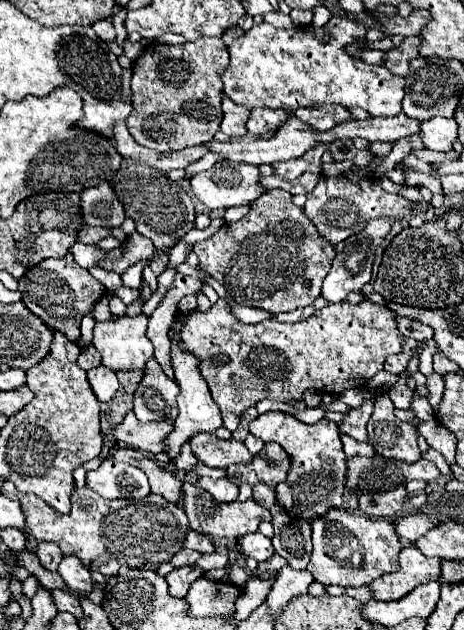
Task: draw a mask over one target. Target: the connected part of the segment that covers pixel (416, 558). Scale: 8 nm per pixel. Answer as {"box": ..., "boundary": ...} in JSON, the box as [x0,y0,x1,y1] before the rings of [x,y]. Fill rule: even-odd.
{"box":[368,545,440,601],"boundary":[[[414,545],[400,551],[400,571],[374,579],[368,587],[378,601],[398,601],[414,587],[440,579],[438,557],[424,557]]]}

